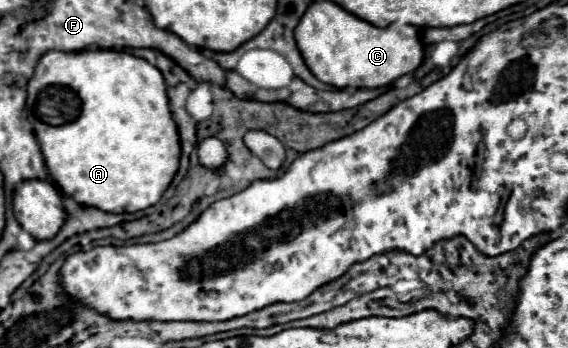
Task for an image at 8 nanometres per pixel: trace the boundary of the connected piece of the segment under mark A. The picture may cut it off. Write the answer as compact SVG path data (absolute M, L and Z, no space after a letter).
M82 50L82 52L46 52L38 66L34 76L28 82L28 100L26 100L26 118L30 126L34 128L34 134L40 142L46 168L50 176L56 180L56 184L62 188L66 196L72 196L82 206L94 206L98 210L122 214L122 212L138 212L148 206L154 206L166 188L170 186L179 168L180 160L180 136L176 122L172 120L168 102L166 102L166 82L162 82L162 74L158 74L158 68L148 64L144 58L136 58L128 52L116 52L116 50Z

